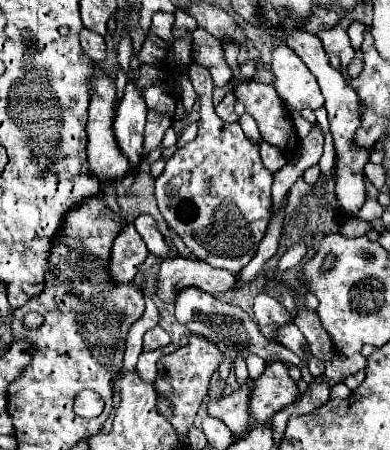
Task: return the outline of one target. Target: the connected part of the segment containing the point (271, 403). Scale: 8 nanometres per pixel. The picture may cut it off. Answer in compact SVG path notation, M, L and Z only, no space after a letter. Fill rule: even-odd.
M273 361L267 365L265 373L253 381L251 391L251 411L259 425L271 421L271 417L283 407L291 405L299 395L297 383L289 377L289 367L283 361Z

